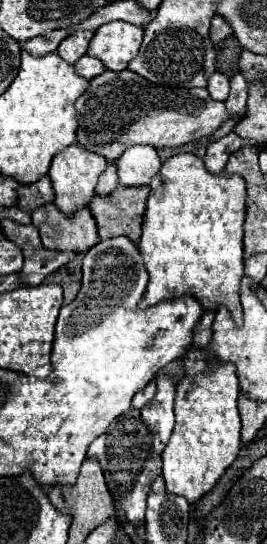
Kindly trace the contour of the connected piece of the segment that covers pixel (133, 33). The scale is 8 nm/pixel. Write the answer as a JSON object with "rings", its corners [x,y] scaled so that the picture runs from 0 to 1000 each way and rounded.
{"rings":[[[419,39],[404,46],[382,46],[352,61],[330,86],[330,101],[375,108],[412,131],[457,131],[517,101],[532,64],[532,50],[464,39]]]}

